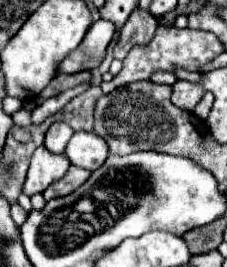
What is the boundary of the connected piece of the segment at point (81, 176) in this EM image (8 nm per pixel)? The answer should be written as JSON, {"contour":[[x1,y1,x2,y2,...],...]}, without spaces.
{"contour":[[70,166,70,170,66,172,64,178,60,178,58,182,54,182,54,184,50,184,46,188,44,198,52,200,52,198,66,196,66,194,74,192,78,186,82,186,88,178,90,178,90,170,84,170,84,168,78,168,78,166]]}

